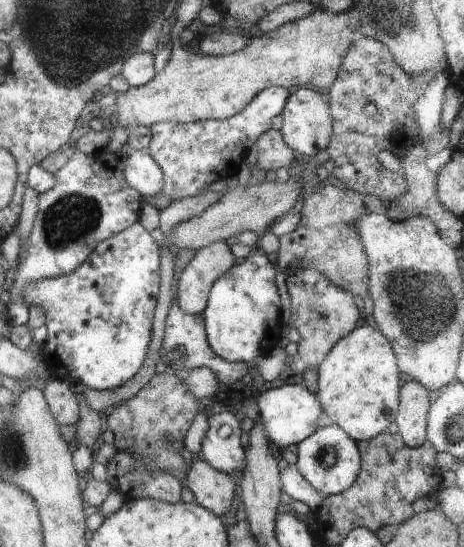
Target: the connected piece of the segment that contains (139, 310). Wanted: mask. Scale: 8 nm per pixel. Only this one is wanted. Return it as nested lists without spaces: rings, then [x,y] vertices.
[[[135,223],[131,228],[124,230],[118,235],[108,238],[96,248],[96,253],[92,255],[92,261],[88,261],[88,265],[82,265],[72,275],[60,276],[57,278],[48,278],[34,283],[30,288],[26,288],[25,297],[29,299],[32,306],[44,308],[47,311],[47,327],[48,337],[46,342],[42,345],[45,350],[46,361],[50,365],[50,369],[56,371],[56,365],[60,367],[60,373],[66,376],[72,383],[84,383],[88,388],[97,390],[115,390],[128,383],[133,377],[140,373],[140,370],[147,363],[150,346],[153,340],[153,329],[155,326],[155,313],[162,303],[162,245],[159,245],[151,231],[146,229],[142,223]]]

